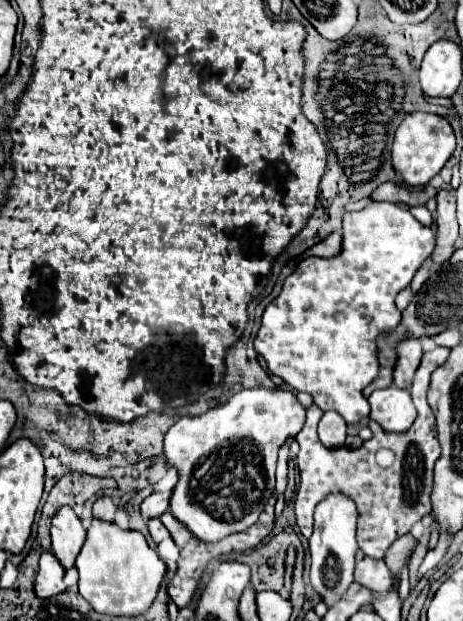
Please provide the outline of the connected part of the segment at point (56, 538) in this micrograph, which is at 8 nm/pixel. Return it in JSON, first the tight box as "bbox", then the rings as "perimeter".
{"bbox":[52,507,86,569],"perimeter":[[[62,507],[52,519],[52,553],[64,569],[70,569],[84,545],[86,531],[70,507]]]}

